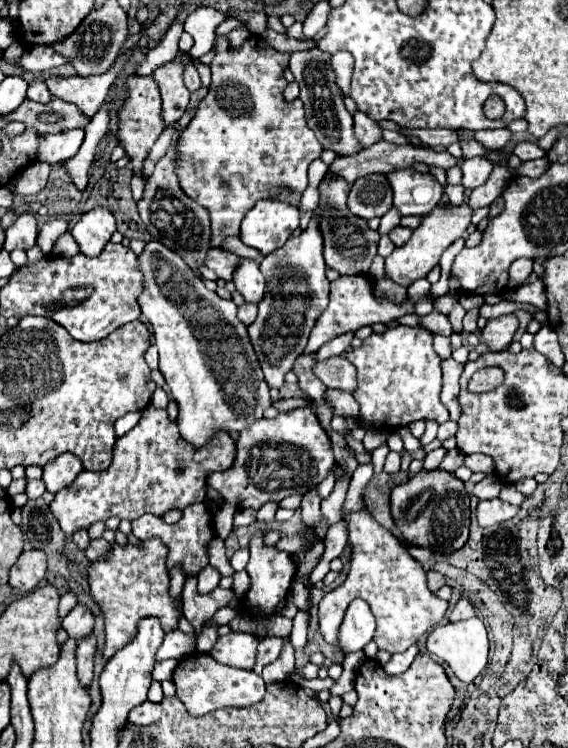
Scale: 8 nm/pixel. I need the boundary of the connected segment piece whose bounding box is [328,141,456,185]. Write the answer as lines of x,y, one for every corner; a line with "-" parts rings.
378,141
374,143
372,147
366,147
362,149
360,153
356,155
350,155
350,157
336,157
334,163
328,167
330,171
330,179
336,179
336,177
342,177
344,181
348,181
350,185
360,179
360,177
366,177
370,173
390,173
394,169
406,169
406,167
412,167
412,163
426,163
426,165
436,165
436,167
442,167
442,169
448,169
448,167
454,167
456,165
456,159
448,153
448,151
442,151
442,153
436,153
432,149
424,149
424,147
412,147
412,145
394,145
394,143
388,143
388,141

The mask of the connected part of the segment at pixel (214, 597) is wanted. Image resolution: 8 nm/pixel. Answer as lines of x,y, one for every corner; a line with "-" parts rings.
188,575
182,591
184,599
182,613
188,619
188,623
192,623
194,631
200,633
204,623
210,621
218,609
228,606
234,597
236,596
233,589
224,589
220,586
207,595
200,595
196,591
196,575

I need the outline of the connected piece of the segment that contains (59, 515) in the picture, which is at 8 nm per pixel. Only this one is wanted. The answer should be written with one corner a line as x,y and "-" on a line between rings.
148,405
142,411
138,425
116,441
112,465
96,473
82,471
70,487
56,493
50,503
50,511
66,535
110,517
130,521
142,517
144,513
162,517
170,509
184,509
192,503
202,503
206,499
208,475
232,467
234,455
236,445
226,431
220,431
208,447
196,449
192,443
184,443
184,439
180,439
176,421
170,421
166,409

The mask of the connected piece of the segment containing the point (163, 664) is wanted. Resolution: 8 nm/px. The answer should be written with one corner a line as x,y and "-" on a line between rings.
167,659
164,661
156,662
152,671
152,679
162,682
166,679
172,678
178,663
179,662
175,659

